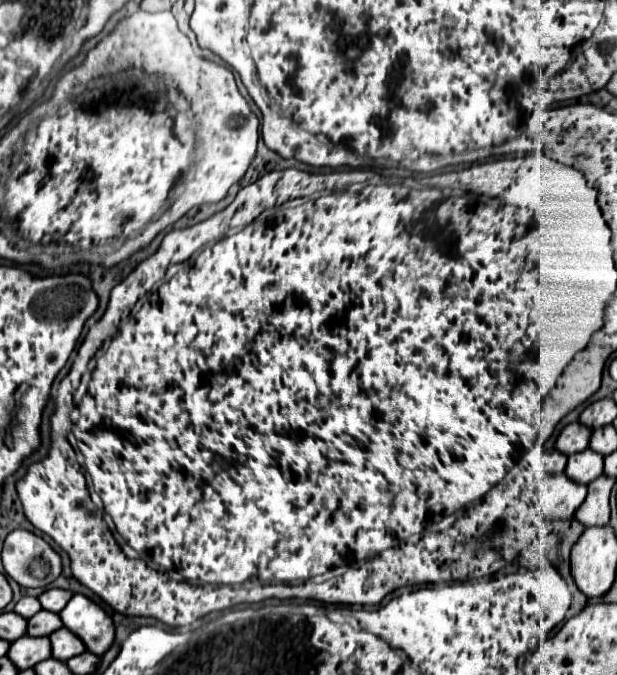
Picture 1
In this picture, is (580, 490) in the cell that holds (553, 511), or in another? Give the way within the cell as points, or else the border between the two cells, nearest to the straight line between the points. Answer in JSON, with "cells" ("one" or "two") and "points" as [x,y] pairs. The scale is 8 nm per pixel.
{"cells":"one","points":[[567,512]]}

